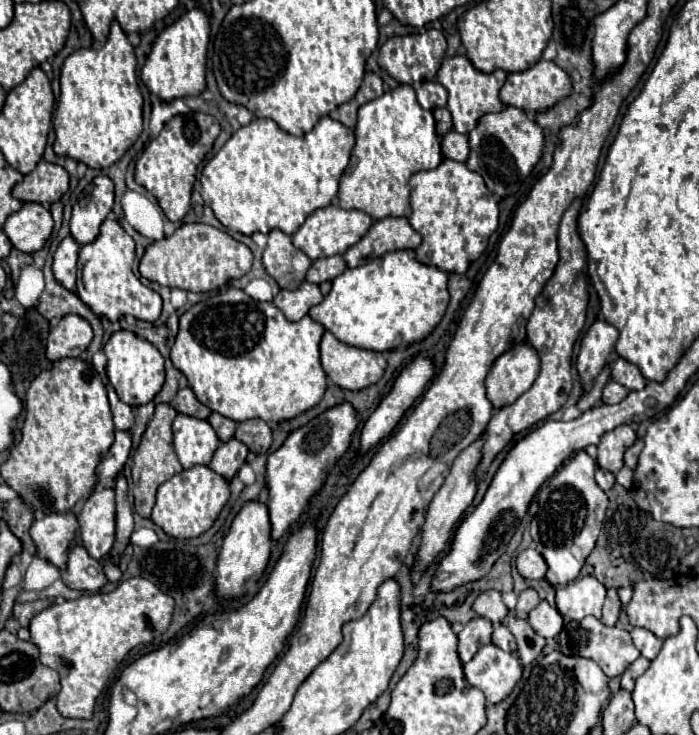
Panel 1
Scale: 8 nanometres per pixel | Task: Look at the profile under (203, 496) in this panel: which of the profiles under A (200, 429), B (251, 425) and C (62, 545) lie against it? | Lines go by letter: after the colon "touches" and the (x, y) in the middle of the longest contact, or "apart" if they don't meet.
A: touches (196, 465)
B: apart
C: apart

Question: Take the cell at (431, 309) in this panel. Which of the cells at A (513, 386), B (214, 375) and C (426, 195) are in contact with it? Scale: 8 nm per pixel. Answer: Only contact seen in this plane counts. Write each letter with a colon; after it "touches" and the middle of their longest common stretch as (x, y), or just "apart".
A: apart
B: touches (317, 321)
C: touches (429, 264)

